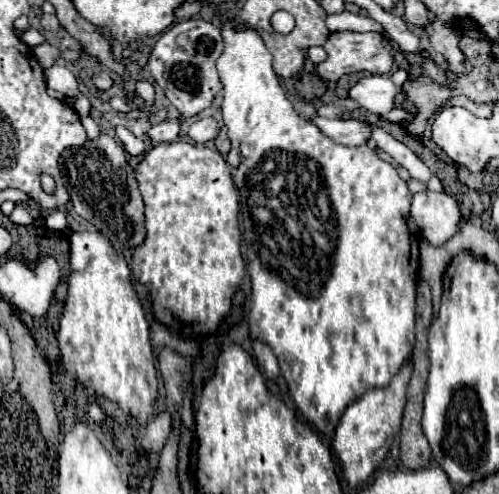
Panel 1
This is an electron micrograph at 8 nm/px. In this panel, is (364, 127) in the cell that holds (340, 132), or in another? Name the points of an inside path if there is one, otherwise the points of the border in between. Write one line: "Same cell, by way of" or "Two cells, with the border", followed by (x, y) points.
Same cell, by way of (352, 127)

